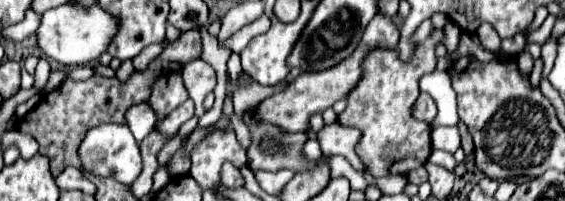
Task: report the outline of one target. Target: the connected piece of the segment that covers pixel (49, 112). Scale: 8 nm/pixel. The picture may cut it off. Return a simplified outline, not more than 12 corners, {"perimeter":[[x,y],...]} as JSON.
{"perimeter":[[182,33],[128,81],[68,79],[18,123],[50,159],[52,177],[80,167],[84,133],[126,125],[168,63],[200,55]]}

